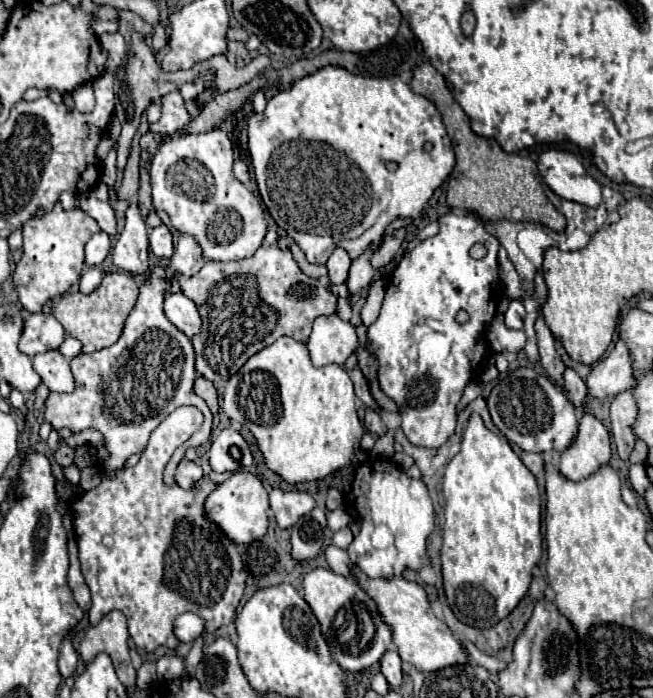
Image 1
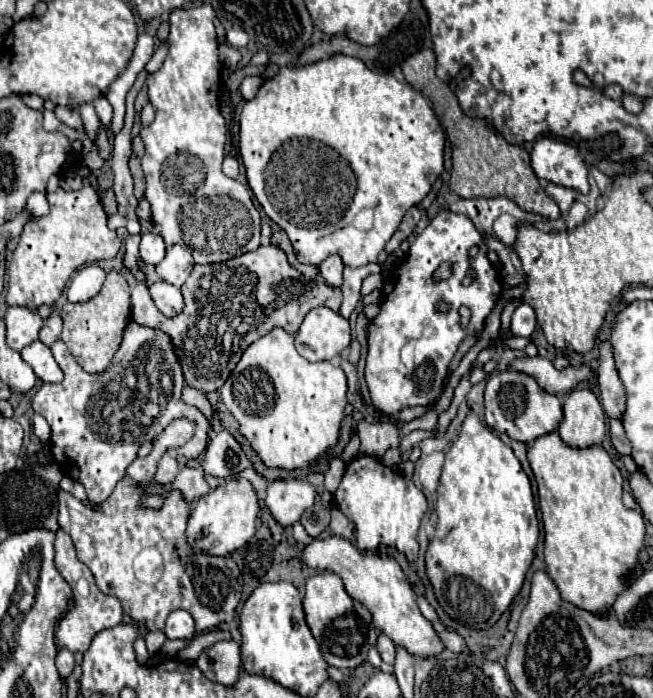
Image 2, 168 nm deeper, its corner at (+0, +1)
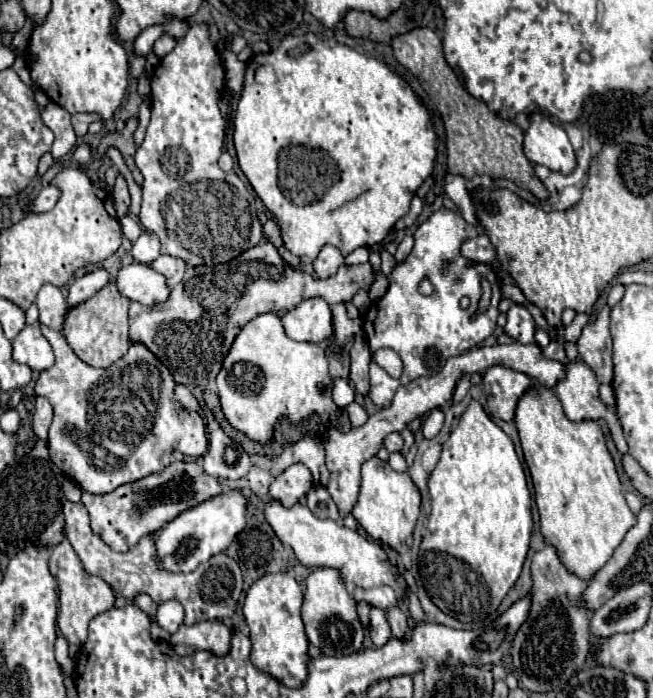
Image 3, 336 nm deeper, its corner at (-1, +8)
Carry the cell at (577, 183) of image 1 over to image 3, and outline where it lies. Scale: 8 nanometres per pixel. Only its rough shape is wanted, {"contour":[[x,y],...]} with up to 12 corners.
{"contour":[[530,116],[524,154],[532,164],[570,174],[574,148],[560,124]]}

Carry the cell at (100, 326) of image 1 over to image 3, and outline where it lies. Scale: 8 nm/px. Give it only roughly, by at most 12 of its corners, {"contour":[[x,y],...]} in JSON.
{"contour":[[112,282],[70,308],[76,356],[108,368],[128,352],[128,298]]}

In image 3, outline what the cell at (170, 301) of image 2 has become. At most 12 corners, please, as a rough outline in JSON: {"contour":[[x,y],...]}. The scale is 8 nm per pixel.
{"contour":[[140,262],[122,266],[114,284],[142,306],[162,304],[164,276]]}

